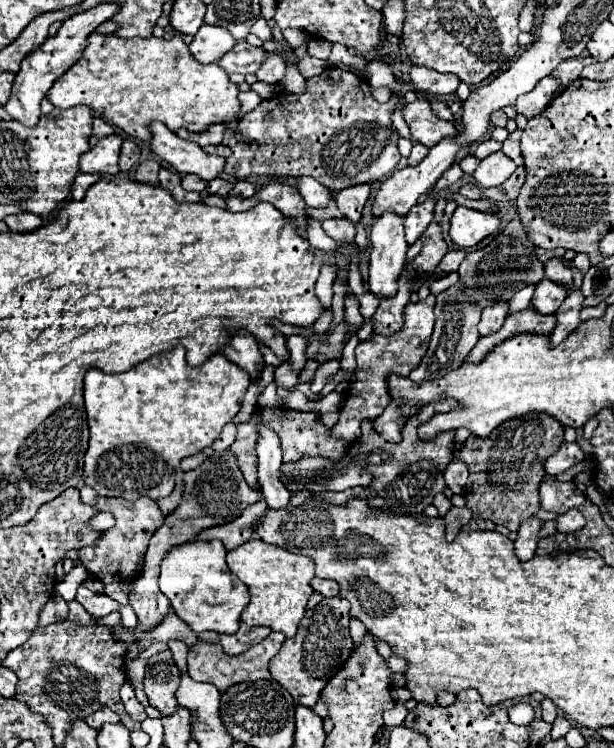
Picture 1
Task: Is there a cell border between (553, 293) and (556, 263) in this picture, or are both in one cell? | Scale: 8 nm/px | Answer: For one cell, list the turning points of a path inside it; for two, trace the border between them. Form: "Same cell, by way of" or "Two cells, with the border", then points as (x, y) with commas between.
Two cells, with the border (545, 279), (552, 280), (554, 283), (557, 284), (565, 285), (565, 288), (568, 288), (568, 293)

